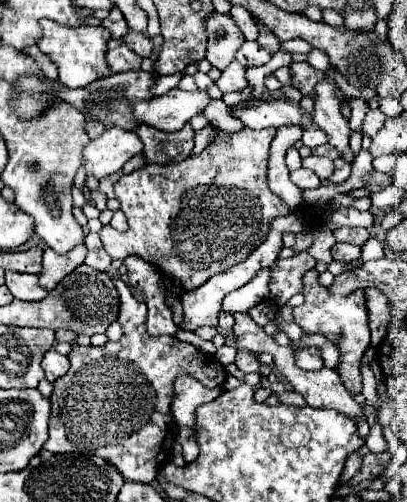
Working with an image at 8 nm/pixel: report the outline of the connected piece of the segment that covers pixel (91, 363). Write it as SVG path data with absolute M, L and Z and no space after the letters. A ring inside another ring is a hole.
M114 279L114 285L120 293L120 317L118 323L124 327L124 337L116 343L106 343L104 347L78 347L72 345L68 355L70 371L56 379L54 393L50 397L50 437L44 443L44 449L50 453L86 453L98 455L114 465L126 479L138 483L152 483L158 469L170 455L170 445L176 437L168 437L168 405L172 403L172 381L176 369L184 369L194 375L204 387L220 387L226 381L226 369L214 355L206 355L194 349L190 343L180 343L176 337L150 337L144 329L146 321L146 303L138 301L124 281Z

